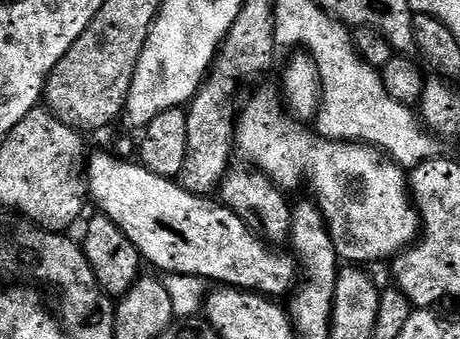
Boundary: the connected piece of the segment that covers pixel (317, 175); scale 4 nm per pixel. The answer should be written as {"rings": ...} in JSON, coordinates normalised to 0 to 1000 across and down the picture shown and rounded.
{"rings":[[[648,357],[637,381],[607,381],[607,528],[615,534],[615,558],[635,560],[672,528],[743,767],[767,782],[800,782],[817,764],[846,770],[870,752],[909,702],[920,670],[917,637],[885,575],[893,563],[887,507],[859,499],[852,472],[813,425],[757,422],[724,404],[696,410],[663,375],[670,372]]]}

